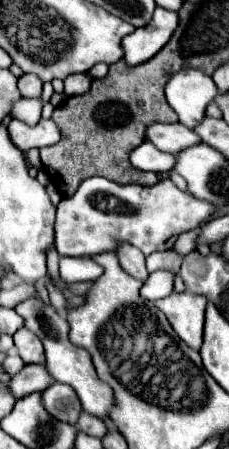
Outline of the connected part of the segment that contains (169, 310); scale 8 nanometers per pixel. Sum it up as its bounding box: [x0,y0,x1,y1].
[155,292,207,350]

